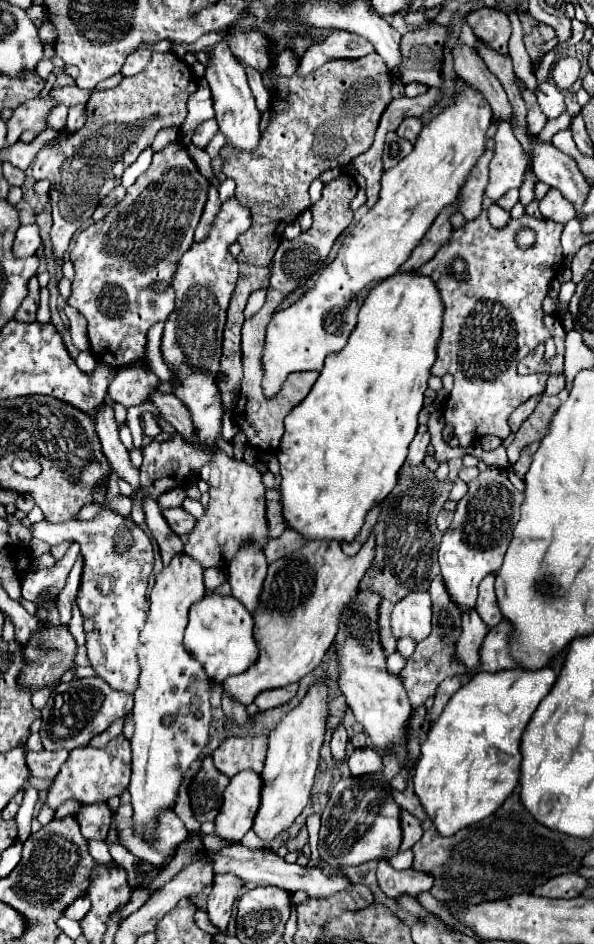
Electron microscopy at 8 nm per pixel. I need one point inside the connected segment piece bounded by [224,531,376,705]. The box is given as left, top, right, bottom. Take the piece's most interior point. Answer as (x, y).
(305, 594)

